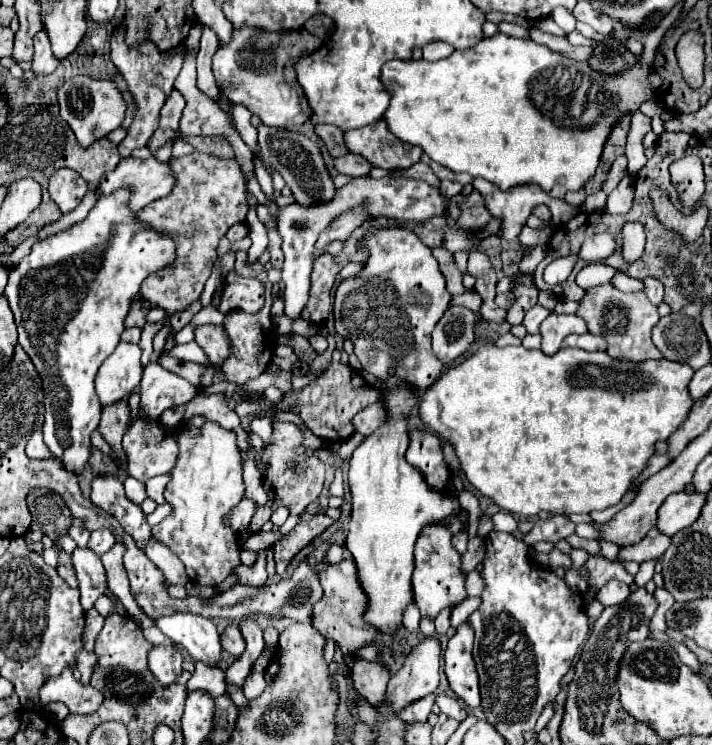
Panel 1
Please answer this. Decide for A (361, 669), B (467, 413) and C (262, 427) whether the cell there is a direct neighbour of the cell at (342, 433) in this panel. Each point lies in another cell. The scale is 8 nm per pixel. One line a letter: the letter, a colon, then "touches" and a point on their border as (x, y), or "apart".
A: apart
B: apart
C: touches (268, 417)

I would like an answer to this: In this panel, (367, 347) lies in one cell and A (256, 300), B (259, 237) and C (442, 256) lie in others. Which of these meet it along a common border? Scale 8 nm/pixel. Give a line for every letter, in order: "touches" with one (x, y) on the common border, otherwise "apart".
A: apart
B: apart
C: touches (441, 273)

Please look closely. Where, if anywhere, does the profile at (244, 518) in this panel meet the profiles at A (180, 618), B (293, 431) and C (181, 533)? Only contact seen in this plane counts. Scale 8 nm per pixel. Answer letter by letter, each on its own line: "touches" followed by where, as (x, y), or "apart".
A: apart
B: touches (253, 515)
C: touches (229, 515)

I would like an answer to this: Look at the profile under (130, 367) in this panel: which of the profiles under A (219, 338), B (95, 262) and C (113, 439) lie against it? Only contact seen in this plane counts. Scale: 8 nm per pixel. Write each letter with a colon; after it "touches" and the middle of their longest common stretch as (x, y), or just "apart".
A: apart
B: touches (97, 372)
C: touches (114, 403)

